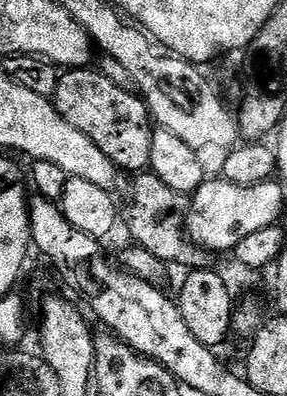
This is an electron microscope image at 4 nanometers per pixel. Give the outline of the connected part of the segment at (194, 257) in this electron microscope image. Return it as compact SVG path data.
M144 171L134 178L131 185L131 202L127 205L127 229L138 248L149 251L158 261L171 265L184 265L184 270L205 269L212 264L212 254L191 242L185 228L188 198L182 193L165 187L161 179L150 171Z

